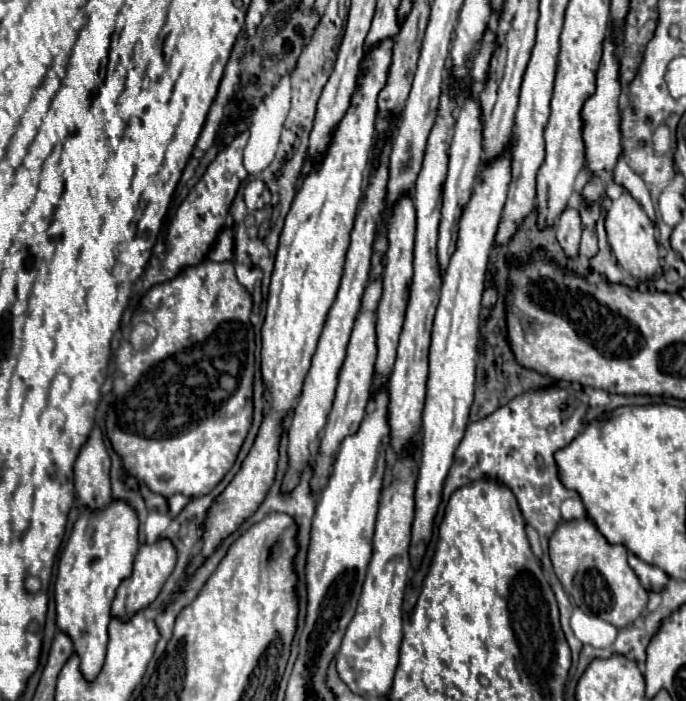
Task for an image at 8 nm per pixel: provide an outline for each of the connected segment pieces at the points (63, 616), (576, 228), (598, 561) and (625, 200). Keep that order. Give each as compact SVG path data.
M111 502L103 510L83 510L59 558L55 580L57 628L73 640L75 654L81 660L79 670L87 682L95 680L105 660L111 602L119 584L131 576L133 560L139 550L137 526L135 510L131 510L127 502Z
M567 208L559 222L557 222L557 242L561 244L563 252L573 258L579 254L579 240L581 240L581 218L575 208Z
M591 520L561 522L549 540L549 556L565 592L585 614L599 616L615 628L625 628L647 608L649 594L627 564L627 550L621 544L609 544Z
M623 192L621 198L613 200L605 218L605 228L607 228L607 240L611 244L613 256L617 258L619 266L625 272L629 272L633 278L643 278L643 280L649 280L655 274L657 276L663 274L653 222L647 218L645 210L635 202L635 198L631 198L631 194Z

